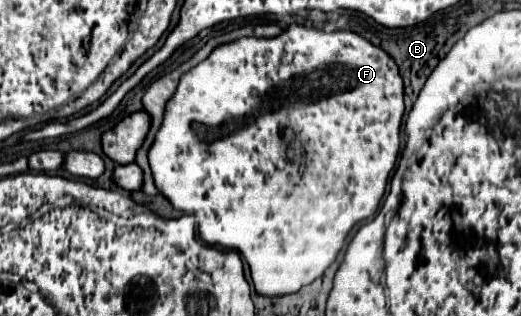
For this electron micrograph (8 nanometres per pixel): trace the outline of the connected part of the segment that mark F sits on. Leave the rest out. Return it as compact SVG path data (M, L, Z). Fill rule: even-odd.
M291 25L287 31L283 31L279 37L273 39L257 39L257 37L243 37L235 43L227 43L217 47L203 63L199 63L195 69L185 73L179 81L177 93L171 97L165 109L165 119L163 127L155 137L155 143L149 149L149 165L153 169L153 179L159 191L173 203L175 209L183 213L191 213L199 221L199 231L201 239L209 245L221 245L223 249L235 249L241 251L245 261L251 267L251 277L257 293L277 297L277 295L287 295L299 291L303 285L313 283L317 277L323 275L323 271L335 261L337 253L341 251L347 233L351 227L363 219L367 219L367 205L371 203L373 195L353 195L351 203L339 205L337 207L337 189L381 189L381 197L387 187L389 173L395 167L397 155L399 155L399 131L401 131L401 117L403 117L405 105L403 105L403 81L399 75L399 69L395 61L379 47L371 45L363 37L351 31L317 31L309 29L303 25ZM291 127L295 131L295 137L307 147L307 153L301 157L299 163L291 163L285 149L283 149L283 139L281 139L281 129ZM203 183L205 197L197 197L197 185Z

